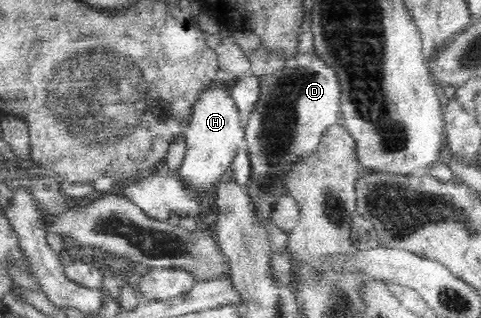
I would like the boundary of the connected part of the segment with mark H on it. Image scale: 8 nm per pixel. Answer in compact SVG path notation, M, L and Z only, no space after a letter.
M215 82L205 93L201 93L197 104L193 106L193 114L188 129L184 132L186 149L181 166L176 176L188 189L190 197L196 201L198 212L196 218L207 222L211 214L216 213L216 199L213 190L222 183L223 174L230 170L238 149L245 143L245 129L241 125L240 113L227 92L223 82Z

